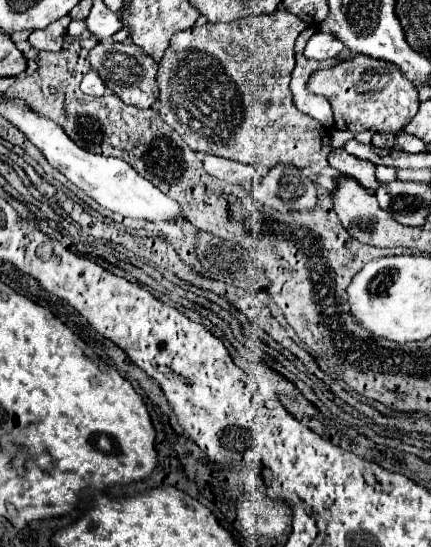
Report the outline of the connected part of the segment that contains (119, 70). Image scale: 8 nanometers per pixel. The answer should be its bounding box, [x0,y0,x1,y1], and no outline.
[90,42,158,108]

